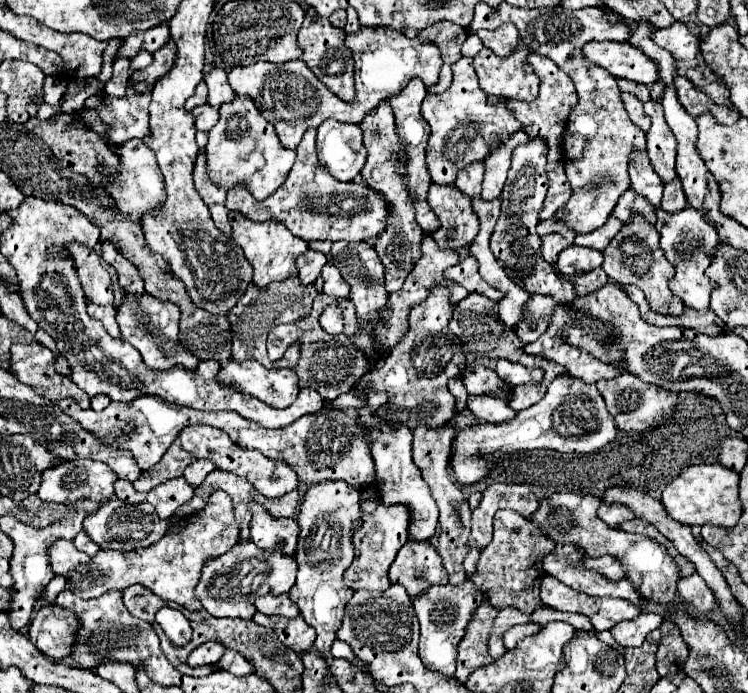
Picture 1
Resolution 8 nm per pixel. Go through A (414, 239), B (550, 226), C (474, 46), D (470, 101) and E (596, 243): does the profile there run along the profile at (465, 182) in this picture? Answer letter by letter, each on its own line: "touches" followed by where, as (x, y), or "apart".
A: apart
B: apart
C: apart
D: touches (465, 167)
E: apart

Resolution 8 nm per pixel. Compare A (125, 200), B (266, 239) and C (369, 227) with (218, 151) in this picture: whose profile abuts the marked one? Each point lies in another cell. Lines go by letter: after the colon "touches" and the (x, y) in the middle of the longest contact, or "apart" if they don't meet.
A: apart
B: apart
C: touches (273, 191)

